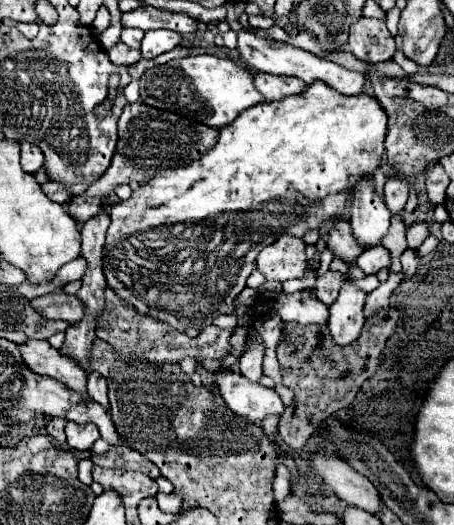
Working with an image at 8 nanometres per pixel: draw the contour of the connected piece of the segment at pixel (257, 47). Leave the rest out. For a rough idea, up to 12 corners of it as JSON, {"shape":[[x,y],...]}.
{"shape":[[237,32],[241,62],[359,94],[361,72],[271,36]]}

